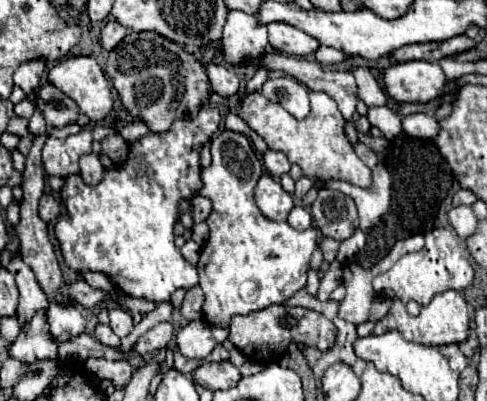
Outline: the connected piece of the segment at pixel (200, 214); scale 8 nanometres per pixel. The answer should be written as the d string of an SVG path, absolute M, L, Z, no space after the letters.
M196 195L194 201L192 201L192 209L194 209L194 211L192 211L194 221L200 223L200 221L206 221L208 215L212 213L212 203L210 203L210 199L206 199L206 197L202 197L202 195Z

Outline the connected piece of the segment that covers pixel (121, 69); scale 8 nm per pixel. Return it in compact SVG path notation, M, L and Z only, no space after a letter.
M128 33L108 57L108 77L112 79L122 105L140 117L150 131L168 131L182 113L196 113L210 95L210 85L204 67L186 53L178 43L152 33Z

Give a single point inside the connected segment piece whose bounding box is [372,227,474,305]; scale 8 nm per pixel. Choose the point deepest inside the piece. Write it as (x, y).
(440, 265)

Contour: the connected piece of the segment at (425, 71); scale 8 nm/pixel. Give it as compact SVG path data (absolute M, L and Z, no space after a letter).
M406 61L384 71L386 93L400 103L428 103L442 95L446 75L438 63Z

